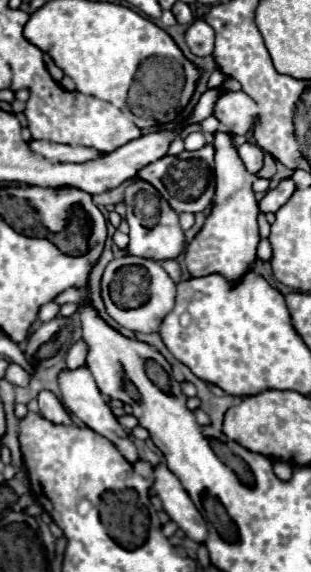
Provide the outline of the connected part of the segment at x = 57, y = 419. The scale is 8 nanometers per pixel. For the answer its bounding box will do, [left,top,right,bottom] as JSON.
[38,389,72,425]

